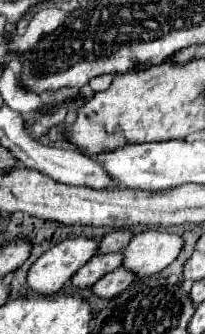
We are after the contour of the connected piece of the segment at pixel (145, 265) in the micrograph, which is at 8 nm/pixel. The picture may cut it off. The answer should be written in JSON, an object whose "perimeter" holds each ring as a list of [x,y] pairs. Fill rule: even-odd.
{"perimeter":[[[147,230],[141,234],[135,234],[127,248],[123,250],[123,268],[129,268],[137,278],[149,278],[153,274],[159,274],[163,268],[167,268],[179,254],[183,246],[183,238],[165,230]]]}

